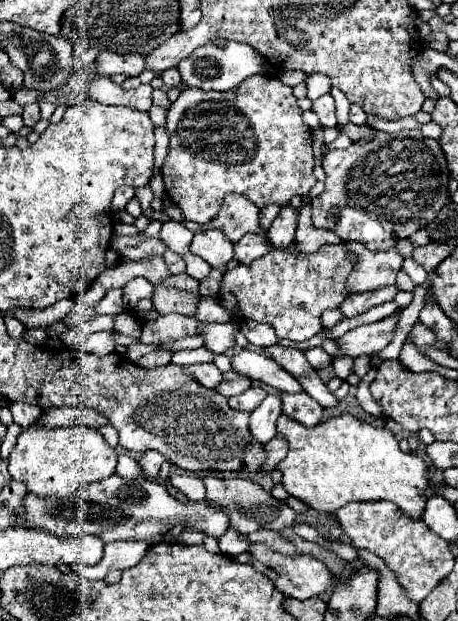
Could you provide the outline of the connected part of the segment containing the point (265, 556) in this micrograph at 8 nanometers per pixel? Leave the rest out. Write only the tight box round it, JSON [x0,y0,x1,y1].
[249,545,333,599]

